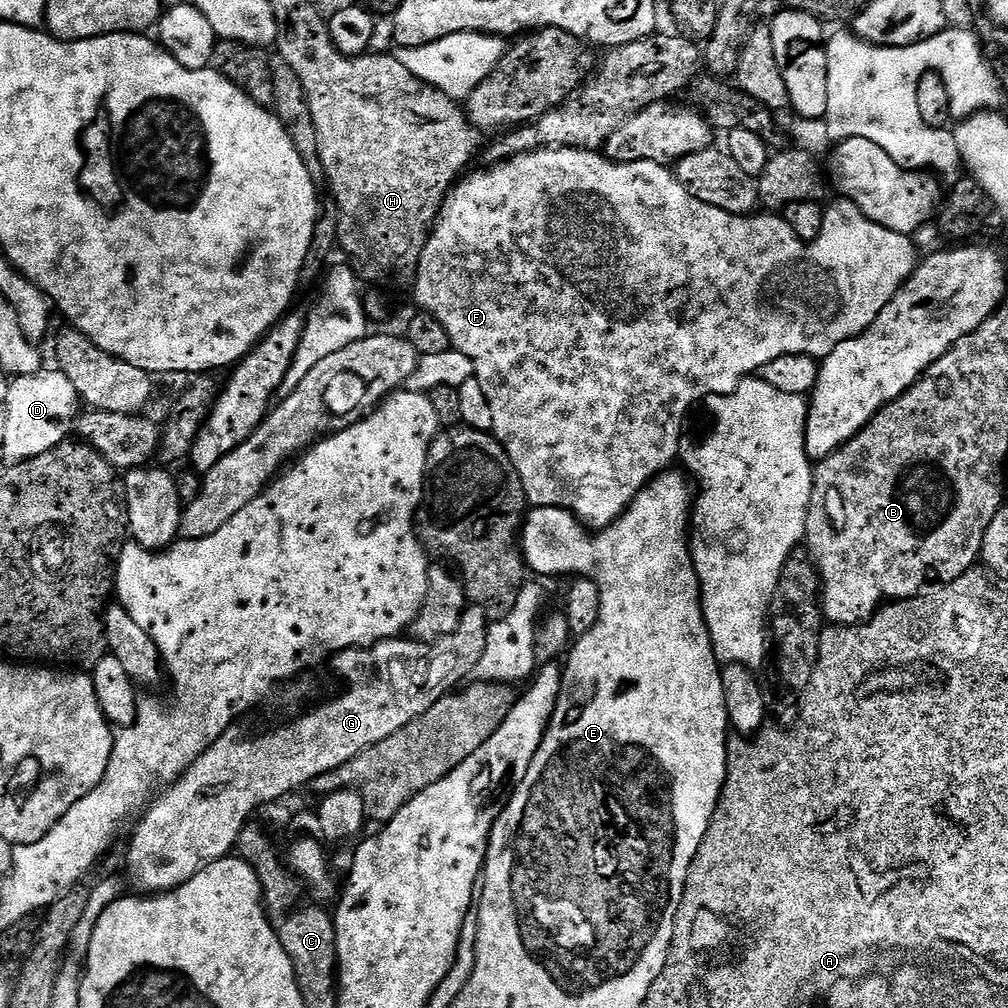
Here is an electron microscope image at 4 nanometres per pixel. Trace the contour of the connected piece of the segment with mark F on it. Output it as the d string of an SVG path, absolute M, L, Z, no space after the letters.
M537 148L535 152L524 152L521 156L511 156L508 160L503 160L500 164L494 164L485 167L485 172L469 171L449 191L444 198L444 203L440 205L440 215L436 217L436 223L432 225L432 230L428 234L428 241L420 255L420 265L416 271L414 289L416 288L416 308L430 313L442 326L446 326L446 334L450 334L452 348L466 354L467 358L473 363L475 372L474 379L482 386L486 394L486 402L490 402L490 414L494 414L494 426L491 435L495 436L496 441L504 448L508 460L512 464L512 469L518 474L518 478L524 487L524 499L532 508L565 508L583 522L589 529L603 530L612 525L612 523L628 509L629 504L648 484L652 483L662 472L673 467L672 459L676 456L676 451L680 448L680 431L684 428L684 419L688 416L692 404L699 400L707 401L714 396L729 396L735 388L744 380L749 379L753 374L759 373L760 369L765 368L770 362L774 362L783 356L810 356L813 358L823 358L831 354L839 344L847 340L854 340L862 335L864 331L873 324L882 314L882 310L898 294L898 290L903 288L904 283L912 277L912 271L915 270L918 263L916 248L912 245L913 237L901 236L892 230L880 226L877 222L871 221L855 205L853 201L845 198L838 199L837 204L828 204L822 234L818 234L816 240L800 240L790 230L790 226L784 221L780 214L749 214L746 216L736 216L733 212L722 210L718 206L710 206L698 198L694 198L684 186L676 181L673 169L671 167L643 160L642 162L630 162L629 164L614 164L611 160L605 158L599 151L585 150L583 148Z

